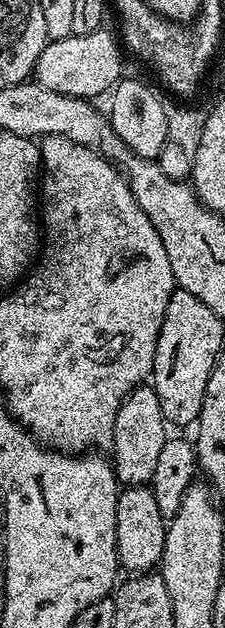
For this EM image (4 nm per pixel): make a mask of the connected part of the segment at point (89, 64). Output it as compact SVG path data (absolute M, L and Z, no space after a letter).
M101 30L85 36L70 35L61 40L49 40L36 63L35 83L63 96L97 98L96 96L102 95L104 91L105 95L116 87L122 76L120 73L122 48L117 37L113 33L112 36L108 30Z

